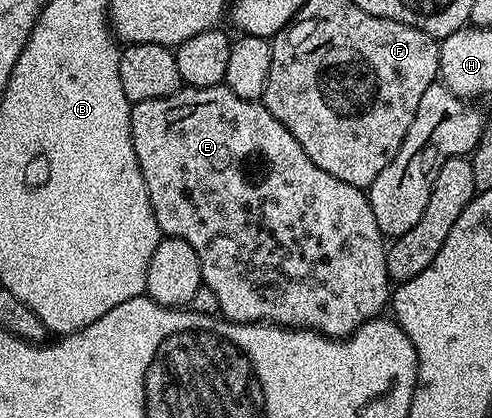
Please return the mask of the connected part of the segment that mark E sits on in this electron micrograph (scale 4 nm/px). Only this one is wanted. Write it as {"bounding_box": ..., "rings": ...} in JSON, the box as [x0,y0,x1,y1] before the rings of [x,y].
{"bounding_box":[132,86,390,338],"rings":[[[184,86],[173,96],[138,102],[132,105],[132,145],[134,146],[134,154],[138,158],[138,166],[142,170],[142,178],[146,182],[150,206],[154,210],[154,218],[158,222],[161,233],[164,236],[177,236],[182,238],[182,242],[190,242],[190,246],[194,246],[194,254],[198,254],[198,262],[202,266],[203,287],[216,299],[216,304],[220,307],[217,308],[219,315],[223,316],[224,319],[233,320],[235,324],[279,324],[281,328],[308,328],[311,332],[320,332],[324,336],[347,338],[352,335],[355,328],[360,328],[368,320],[377,319],[383,313],[380,312],[383,308],[385,311],[390,300],[390,281],[386,270],[386,238],[378,230],[378,222],[374,222],[374,210],[370,210],[370,202],[365,189],[350,186],[346,182],[334,178],[334,174],[326,174],[326,170],[318,170],[318,166],[314,166],[314,162],[310,162],[310,158],[306,158],[306,150],[302,150],[302,146],[298,146],[298,138],[294,138],[294,134],[290,134],[290,130],[286,130],[286,126],[282,126],[282,122],[278,122],[278,118],[274,118],[274,114],[270,114],[270,110],[260,100],[238,98],[238,94],[234,94],[226,86],[219,88]]]}

